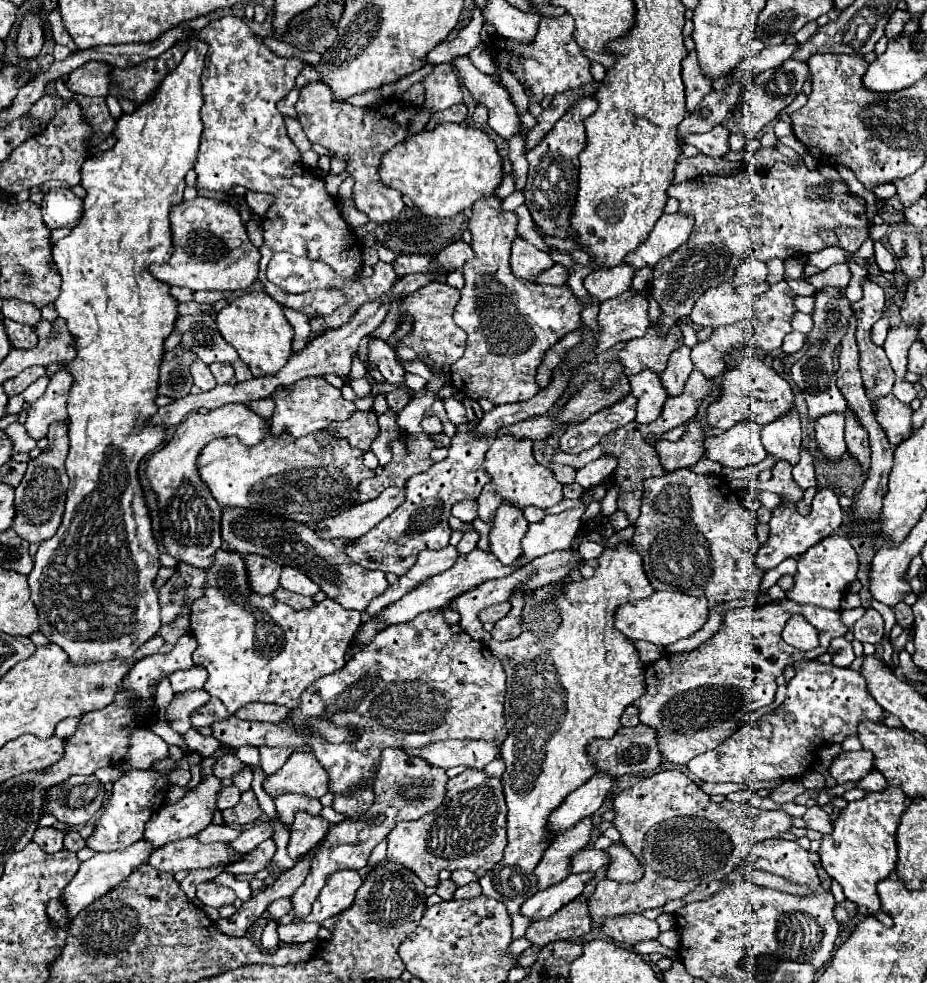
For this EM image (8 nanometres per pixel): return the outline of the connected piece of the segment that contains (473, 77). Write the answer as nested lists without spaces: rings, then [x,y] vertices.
[[[467,56],[455,58],[453,66],[457,68],[463,84],[471,90],[473,98],[489,108],[487,124],[491,126],[491,130],[503,140],[513,138],[521,130],[521,120],[515,106],[511,104],[509,92],[495,82],[495,76],[479,72]]]

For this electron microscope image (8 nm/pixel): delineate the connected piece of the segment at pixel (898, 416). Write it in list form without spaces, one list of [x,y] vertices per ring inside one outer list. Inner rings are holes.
[[[893,394],[879,398],[875,402],[875,418],[879,426],[887,432],[887,438],[893,448],[897,448],[903,440],[907,440],[911,432],[911,406],[897,400]]]

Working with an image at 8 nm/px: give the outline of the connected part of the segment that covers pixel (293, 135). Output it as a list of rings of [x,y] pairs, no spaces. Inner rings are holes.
[[[285,118],[285,126],[287,126],[287,132],[289,132],[289,138],[293,140],[293,144],[299,148],[299,152],[307,152],[311,148],[311,142],[309,138],[305,136],[301,124],[297,118]]]

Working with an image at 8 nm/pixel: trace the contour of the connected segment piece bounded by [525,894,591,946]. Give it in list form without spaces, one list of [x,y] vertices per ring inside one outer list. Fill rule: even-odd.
[[[581,894],[563,908],[559,908],[551,918],[535,920],[527,928],[527,938],[535,946],[545,946],[555,940],[575,940],[591,930],[591,916],[587,912],[587,898]]]

